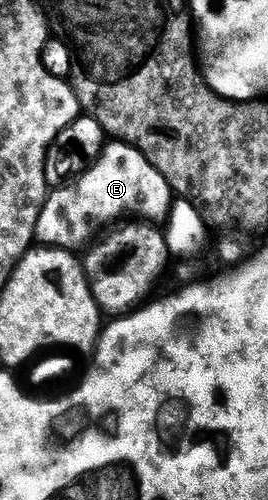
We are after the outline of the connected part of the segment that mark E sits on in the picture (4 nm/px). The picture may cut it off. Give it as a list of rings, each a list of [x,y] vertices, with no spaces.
[[[109,142],[101,151],[98,160],[91,166],[91,170],[87,170],[87,174],[80,176],[73,184],[66,184],[64,188],[52,189],[46,195],[45,205],[39,214],[39,222],[35,226],[35,240],[38,245],[46,248],[84,249],[98,239],[97,232],[104,233],[110,226],[126,218],[140,218],[145,222],[168,221],[174,203],[175,193],[169,189],[167,178],[163,178],[163,174],[159,174],[159,170],[155,170],[155,166],[151,166],[151,162],[147,162],[147,158],[143,158],[139,150],[135,150],[130,144]]]

